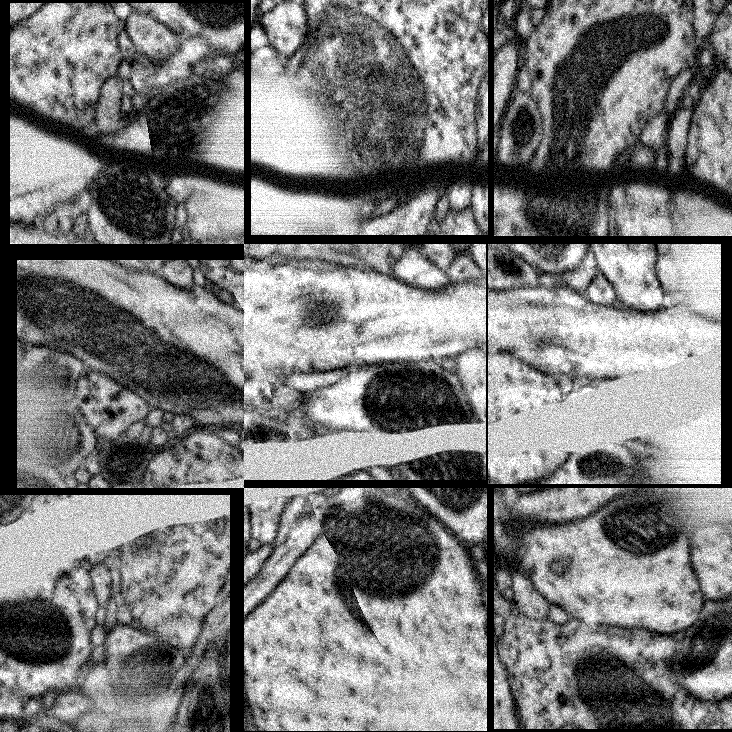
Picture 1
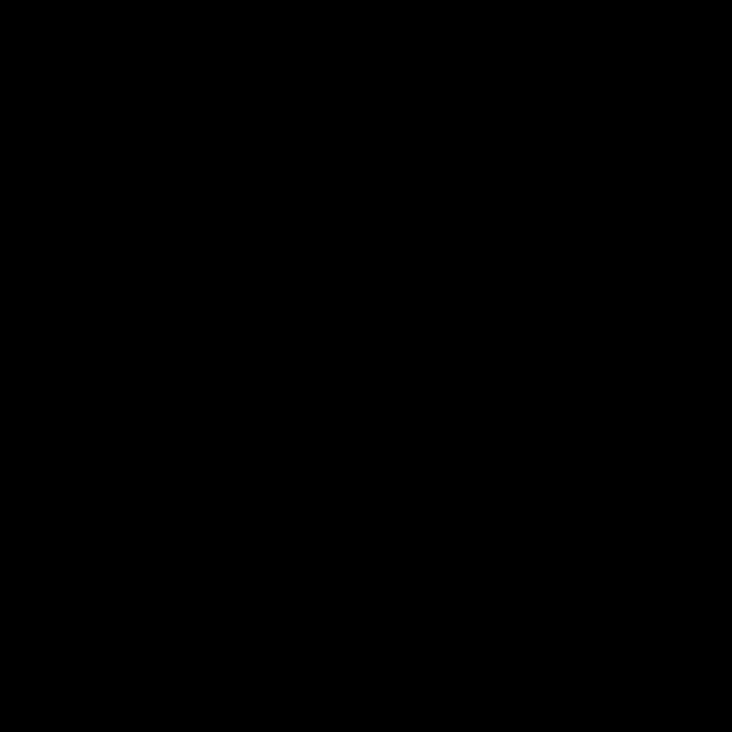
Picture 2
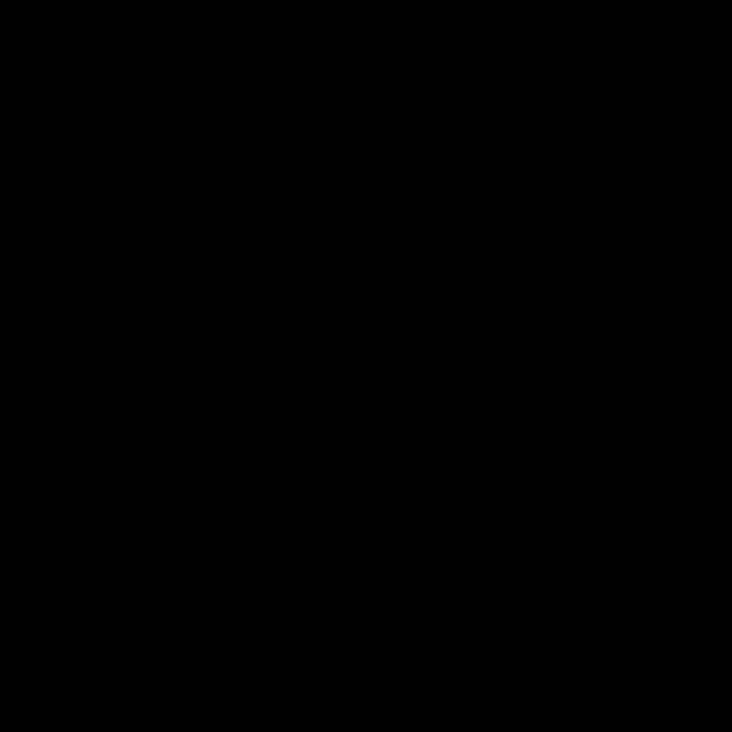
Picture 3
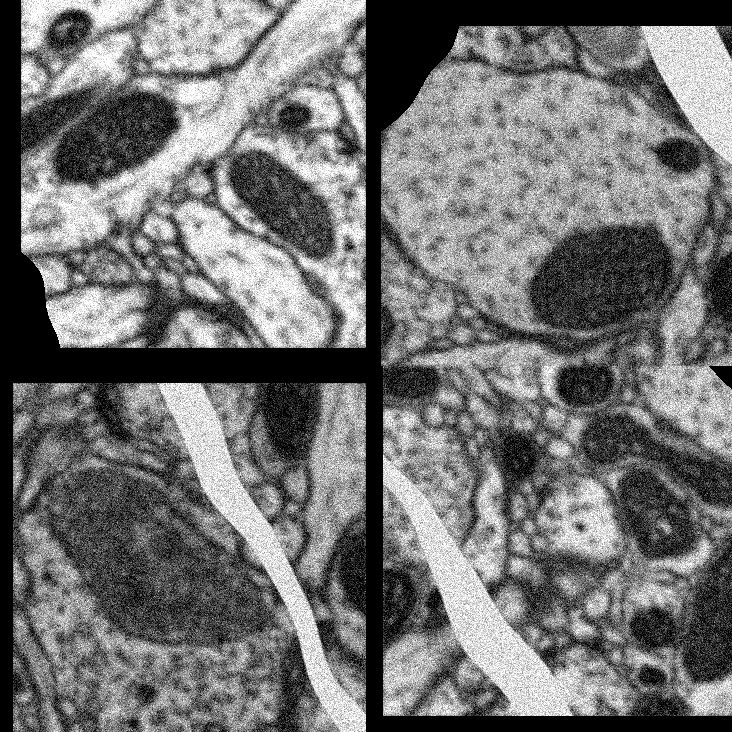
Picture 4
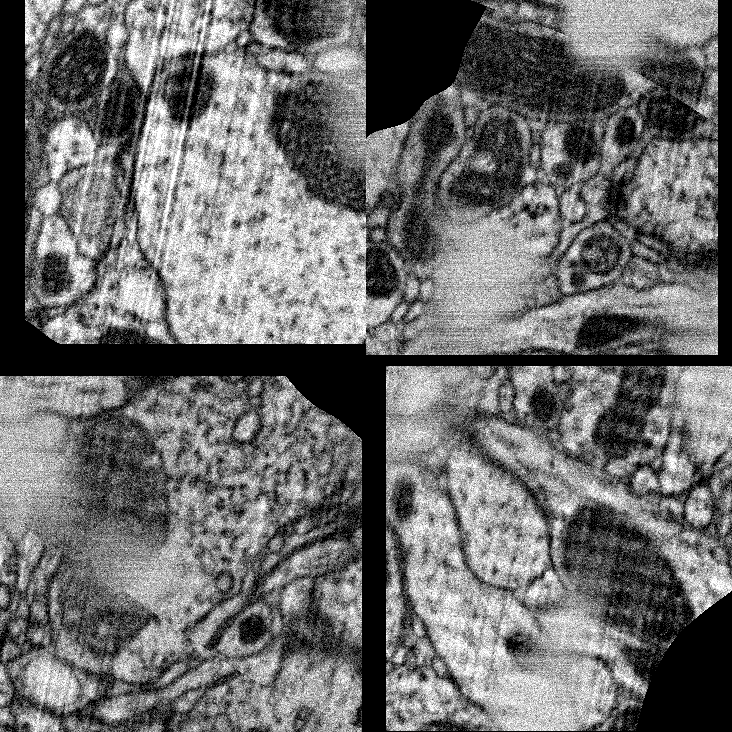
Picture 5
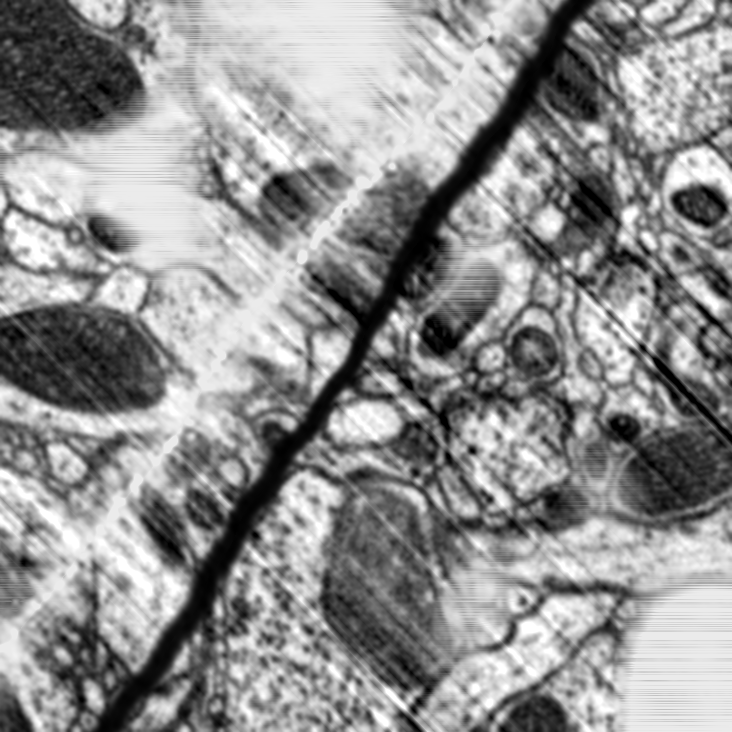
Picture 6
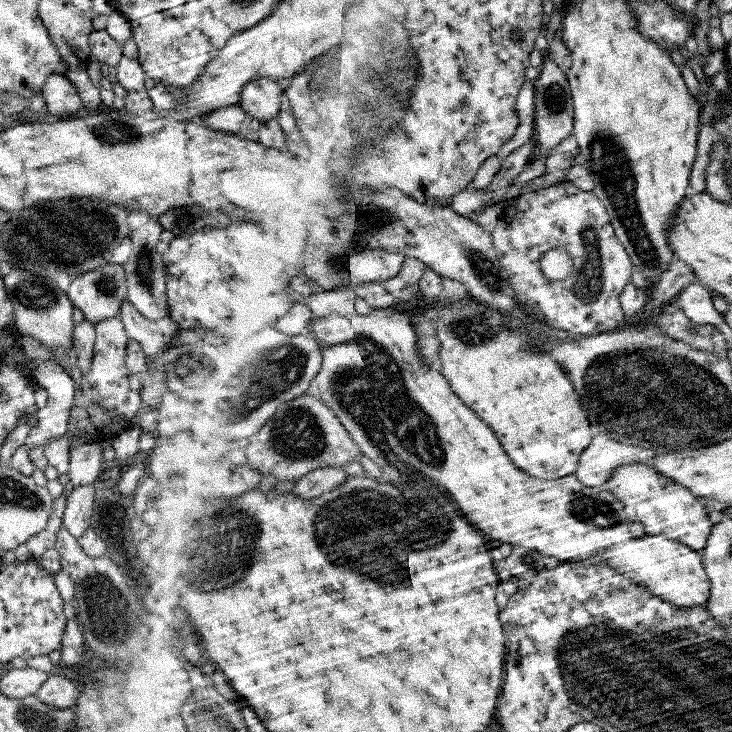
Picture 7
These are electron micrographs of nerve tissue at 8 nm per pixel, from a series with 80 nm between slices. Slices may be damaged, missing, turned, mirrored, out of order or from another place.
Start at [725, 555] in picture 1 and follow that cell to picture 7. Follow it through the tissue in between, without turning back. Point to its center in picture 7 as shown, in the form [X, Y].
[662, 507]

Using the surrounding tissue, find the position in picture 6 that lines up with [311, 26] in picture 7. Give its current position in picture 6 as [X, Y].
[455, 705]

